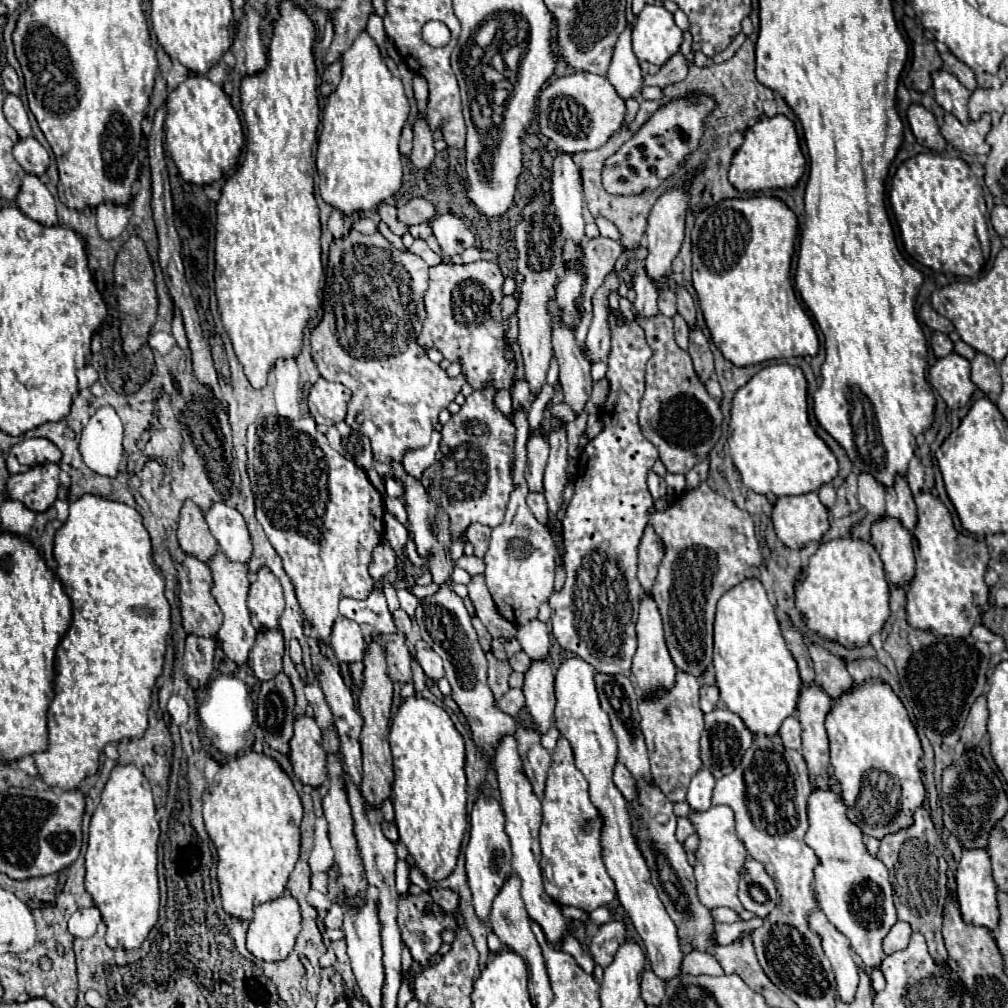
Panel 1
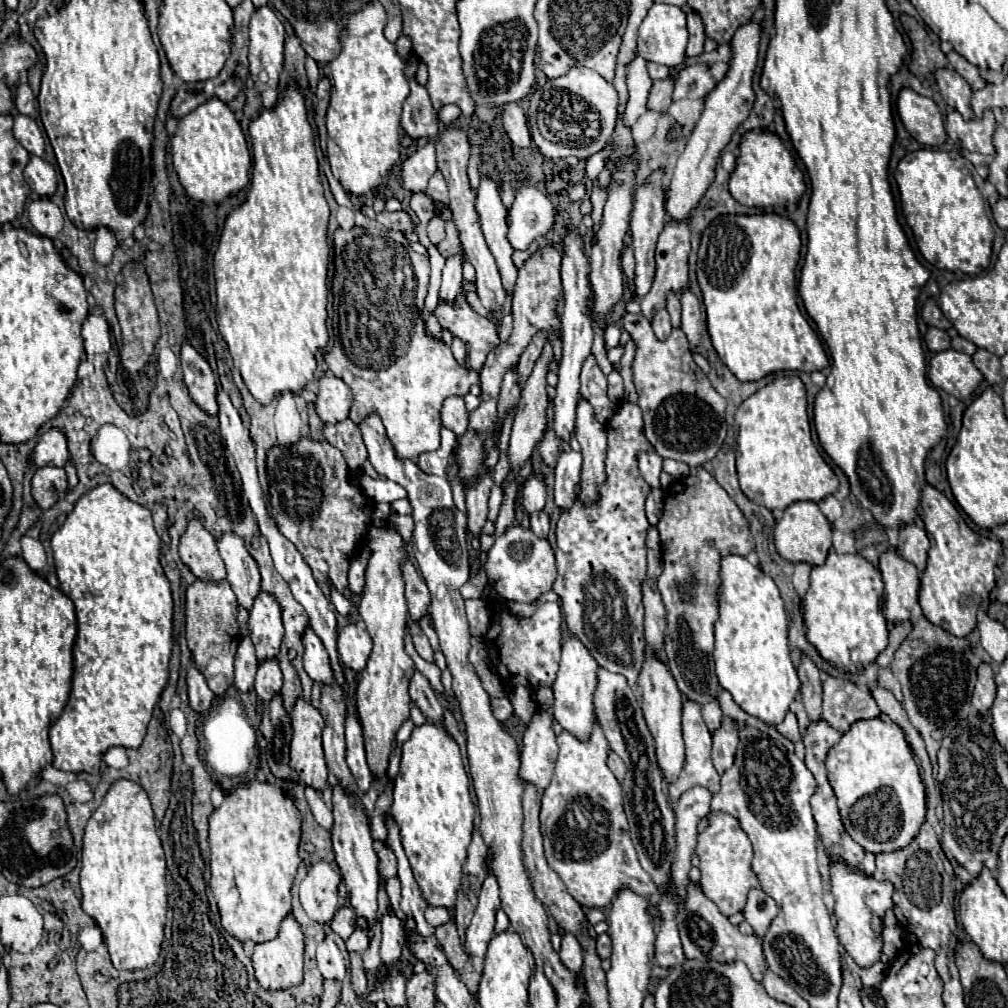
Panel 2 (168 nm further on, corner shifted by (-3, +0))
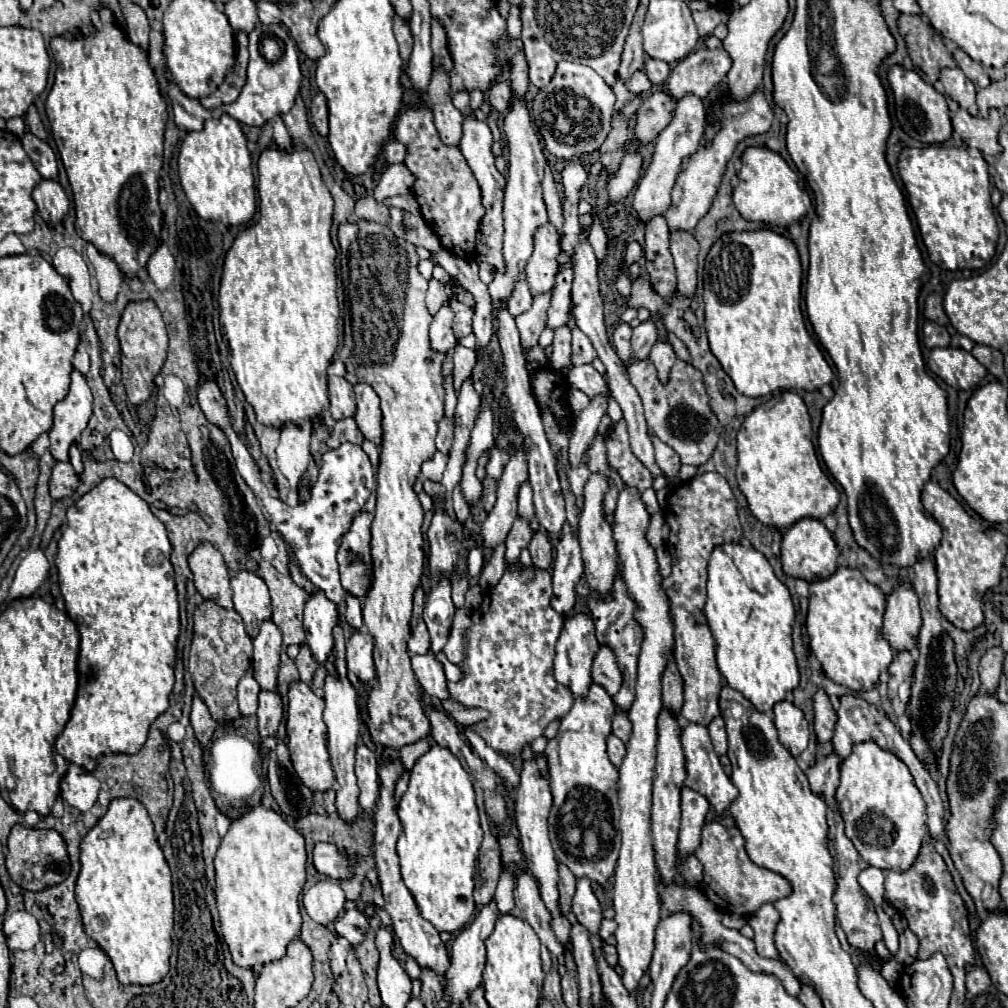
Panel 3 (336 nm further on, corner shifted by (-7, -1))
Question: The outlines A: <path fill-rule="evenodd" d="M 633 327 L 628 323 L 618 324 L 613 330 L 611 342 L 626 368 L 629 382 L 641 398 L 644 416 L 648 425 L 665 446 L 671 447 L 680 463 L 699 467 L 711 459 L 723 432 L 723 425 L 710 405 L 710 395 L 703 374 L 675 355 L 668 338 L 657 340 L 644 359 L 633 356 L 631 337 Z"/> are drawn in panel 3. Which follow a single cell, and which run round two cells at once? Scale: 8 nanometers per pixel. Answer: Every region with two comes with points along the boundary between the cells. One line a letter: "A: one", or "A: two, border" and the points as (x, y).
A: two, border (647, 356), (662, 379), (668, 376), (669, 369), (677, 357)

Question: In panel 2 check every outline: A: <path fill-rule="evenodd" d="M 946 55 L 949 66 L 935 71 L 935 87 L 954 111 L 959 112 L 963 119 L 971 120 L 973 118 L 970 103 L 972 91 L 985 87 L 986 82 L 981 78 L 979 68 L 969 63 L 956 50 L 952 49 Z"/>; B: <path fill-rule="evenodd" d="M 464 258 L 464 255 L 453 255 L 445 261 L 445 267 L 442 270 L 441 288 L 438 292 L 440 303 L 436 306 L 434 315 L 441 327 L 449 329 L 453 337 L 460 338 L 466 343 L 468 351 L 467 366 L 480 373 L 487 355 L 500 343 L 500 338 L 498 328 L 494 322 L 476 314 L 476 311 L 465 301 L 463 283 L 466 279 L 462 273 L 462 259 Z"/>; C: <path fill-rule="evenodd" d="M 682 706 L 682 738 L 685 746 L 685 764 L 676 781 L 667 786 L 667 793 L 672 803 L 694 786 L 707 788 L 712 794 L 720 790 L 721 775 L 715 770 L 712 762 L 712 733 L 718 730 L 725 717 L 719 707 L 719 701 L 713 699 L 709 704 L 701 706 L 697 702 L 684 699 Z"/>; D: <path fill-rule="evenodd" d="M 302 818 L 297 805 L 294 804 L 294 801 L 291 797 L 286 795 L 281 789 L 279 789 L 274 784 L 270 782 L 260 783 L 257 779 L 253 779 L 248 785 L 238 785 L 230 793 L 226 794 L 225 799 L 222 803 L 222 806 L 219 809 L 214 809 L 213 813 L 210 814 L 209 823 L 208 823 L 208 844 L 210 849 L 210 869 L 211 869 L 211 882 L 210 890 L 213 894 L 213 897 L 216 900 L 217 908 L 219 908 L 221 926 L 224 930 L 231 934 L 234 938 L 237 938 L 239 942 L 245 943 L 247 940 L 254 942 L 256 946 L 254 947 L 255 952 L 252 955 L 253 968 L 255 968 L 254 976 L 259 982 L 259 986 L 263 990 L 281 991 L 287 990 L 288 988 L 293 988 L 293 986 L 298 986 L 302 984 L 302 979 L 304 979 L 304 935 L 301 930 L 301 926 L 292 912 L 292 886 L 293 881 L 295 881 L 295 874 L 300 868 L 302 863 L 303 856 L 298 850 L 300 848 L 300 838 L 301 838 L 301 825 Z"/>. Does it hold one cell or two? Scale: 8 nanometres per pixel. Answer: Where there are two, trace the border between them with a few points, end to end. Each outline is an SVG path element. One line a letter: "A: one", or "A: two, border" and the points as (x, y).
A: two, border (949, 66), (968, 83), (972, 90)
B: two, border (463, 292), (455, 299), (453, 304), (440, 303)
C: two, border (702, 706), (701, 716), (711, 733)
D: two, border (289, 912), (280, 922), (277, 934), (272, 939), (256, 945)

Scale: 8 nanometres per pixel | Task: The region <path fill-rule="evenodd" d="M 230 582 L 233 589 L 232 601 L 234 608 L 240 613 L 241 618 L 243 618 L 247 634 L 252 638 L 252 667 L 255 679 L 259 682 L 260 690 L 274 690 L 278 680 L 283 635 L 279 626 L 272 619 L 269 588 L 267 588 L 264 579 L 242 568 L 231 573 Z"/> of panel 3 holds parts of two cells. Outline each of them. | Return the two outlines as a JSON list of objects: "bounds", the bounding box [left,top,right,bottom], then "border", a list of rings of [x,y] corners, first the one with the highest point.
[{"bounds":[231,569,272,638],"border":[[[246,569],[231,573],[234,608],[237,610],[247,634],[254,638],[261,628],[262,621],[272,618],[272,605],[269,588],[264,579]]]},{"bounds":[252,618,282,690],"border":[[[269,618],[262,621],[258,634],[252,638],[252,667],[255,679],[259,682],[260,690],[274,690],[277,686],[282,643],[281,629],[274,623],[273,619]]]}]

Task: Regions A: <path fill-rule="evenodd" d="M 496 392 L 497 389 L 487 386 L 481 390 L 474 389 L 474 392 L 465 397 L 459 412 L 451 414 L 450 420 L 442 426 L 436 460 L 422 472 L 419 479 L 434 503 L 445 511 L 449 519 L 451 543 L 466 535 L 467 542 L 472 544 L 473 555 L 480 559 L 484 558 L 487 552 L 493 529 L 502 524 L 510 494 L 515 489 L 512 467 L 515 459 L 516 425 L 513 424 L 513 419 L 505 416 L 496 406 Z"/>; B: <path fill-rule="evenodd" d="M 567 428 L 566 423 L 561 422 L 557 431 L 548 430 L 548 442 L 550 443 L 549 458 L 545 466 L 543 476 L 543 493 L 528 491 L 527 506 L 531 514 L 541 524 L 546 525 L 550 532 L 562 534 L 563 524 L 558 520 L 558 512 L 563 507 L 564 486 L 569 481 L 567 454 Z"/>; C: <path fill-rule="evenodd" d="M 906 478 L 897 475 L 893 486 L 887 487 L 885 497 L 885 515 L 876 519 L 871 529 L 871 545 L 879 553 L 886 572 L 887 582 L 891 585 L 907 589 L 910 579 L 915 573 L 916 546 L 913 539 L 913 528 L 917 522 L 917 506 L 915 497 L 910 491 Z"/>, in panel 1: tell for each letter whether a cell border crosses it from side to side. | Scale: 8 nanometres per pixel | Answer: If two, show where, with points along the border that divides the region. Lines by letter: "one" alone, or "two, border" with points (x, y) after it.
A: two, border (492, 529), (485, 524), (474, 522), (464, 531), (465, 534)
B: two, border (543, 493), (547, 505), (545, 524)
C: two, border (885, 515), (895, 517), (911, 532)

